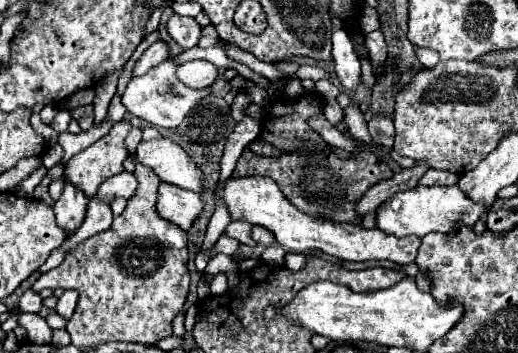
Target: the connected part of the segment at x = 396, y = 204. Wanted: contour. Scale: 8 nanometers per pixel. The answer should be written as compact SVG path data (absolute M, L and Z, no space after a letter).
M417 185L415 189L401 191L387 199L377 209L377 229L389 231L419 231L419 237L427 233L439 231L449 233L455 227L473 227L477 219L485 219L489 207L483 203L473 203L467 195L459 191L457 185L453 187L423 187Z

